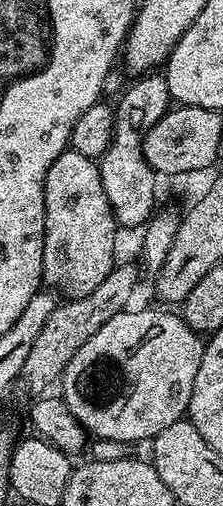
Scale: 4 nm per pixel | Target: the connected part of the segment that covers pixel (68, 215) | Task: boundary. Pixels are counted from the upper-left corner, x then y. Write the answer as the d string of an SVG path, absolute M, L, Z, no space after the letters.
M63 150L54 164L50 164L44 181L43 285L53 286L48 287L53 291L61 290L65 299L90 296L117 261L116 230L118 226L102 188L99 165L82 156L82 152Z

